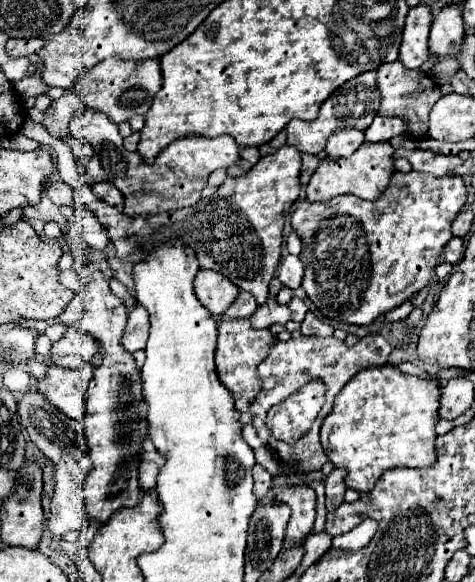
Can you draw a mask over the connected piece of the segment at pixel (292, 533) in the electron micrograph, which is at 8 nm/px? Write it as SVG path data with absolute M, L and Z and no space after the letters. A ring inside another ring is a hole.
M296 485L290 491L276 492L275 497L276 501L288 503L292 509L284 537L284 547L288 549L296 543L302 543L302 539L312 531L316 519L316 493L308 485Z

